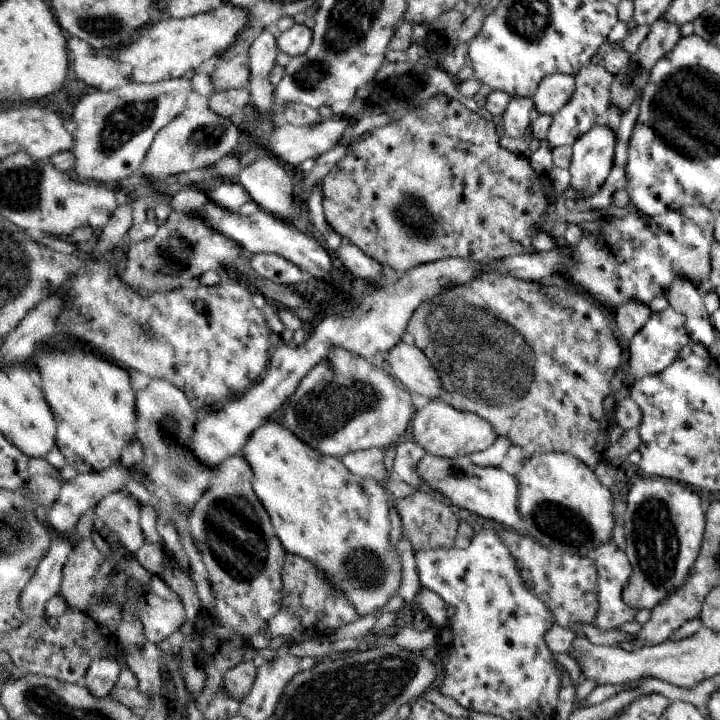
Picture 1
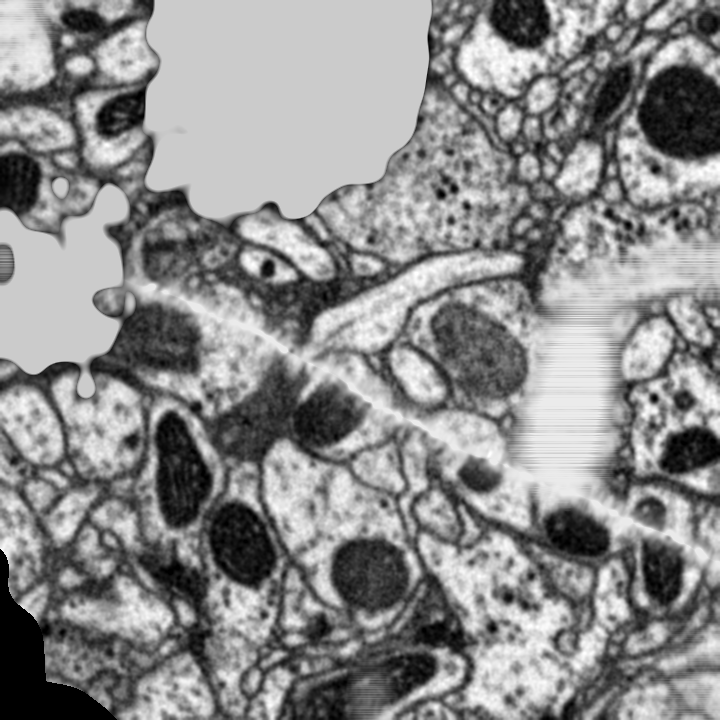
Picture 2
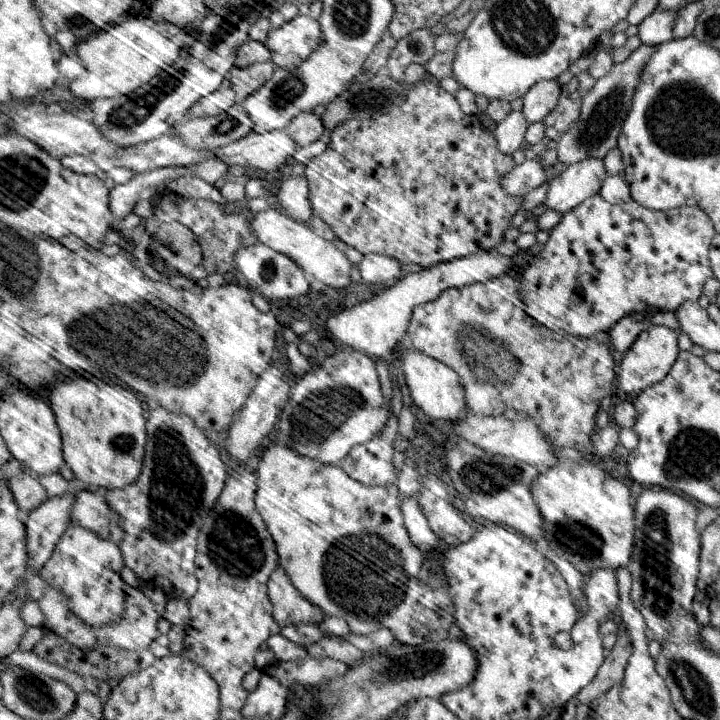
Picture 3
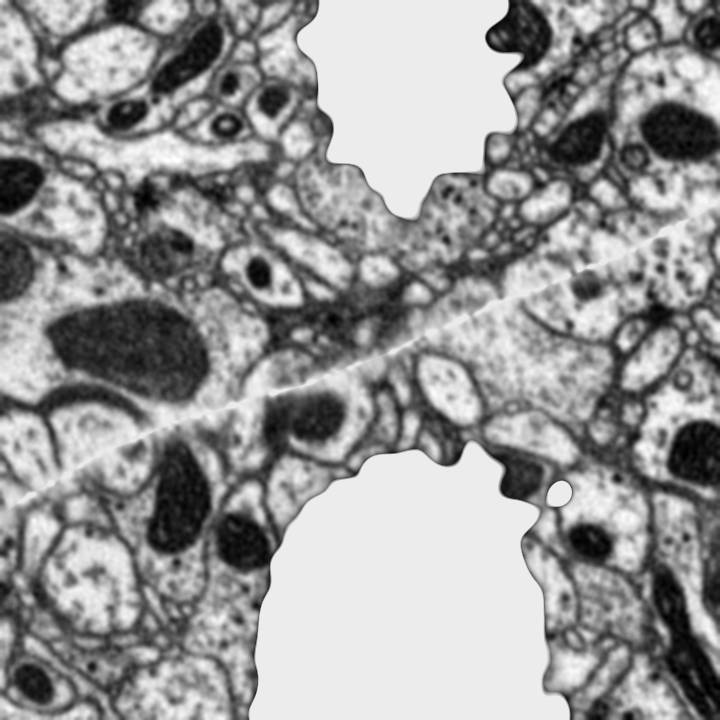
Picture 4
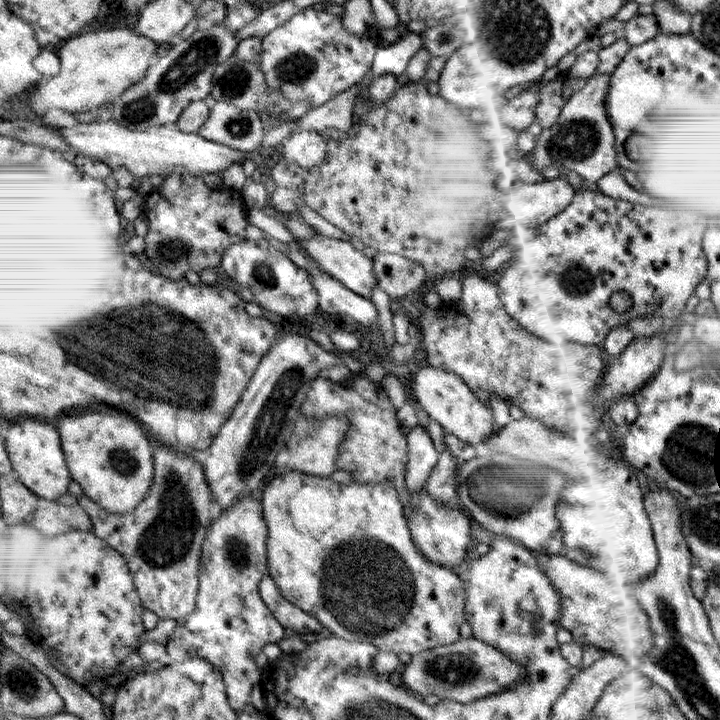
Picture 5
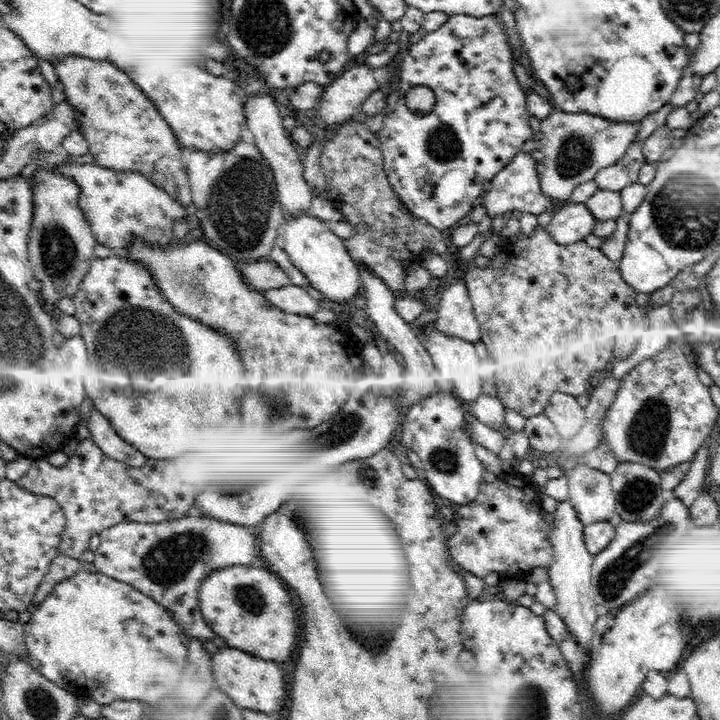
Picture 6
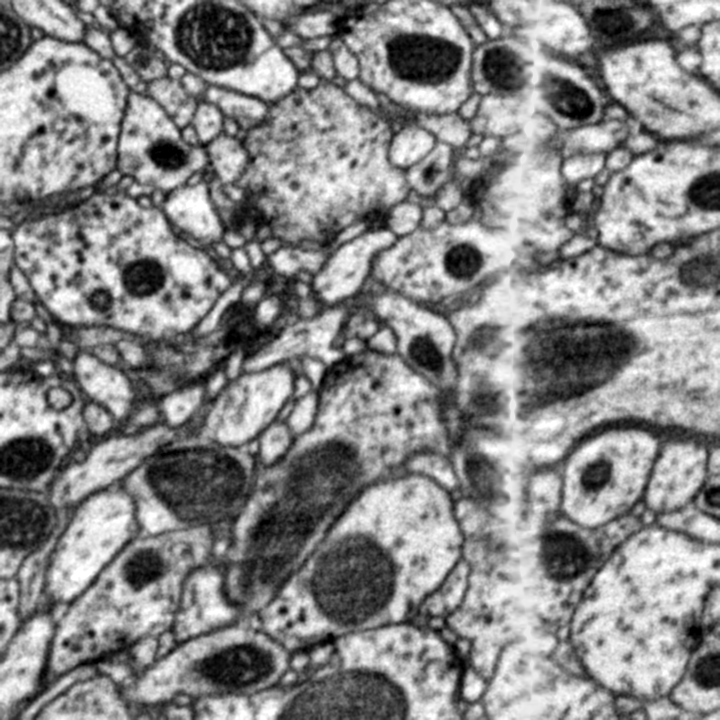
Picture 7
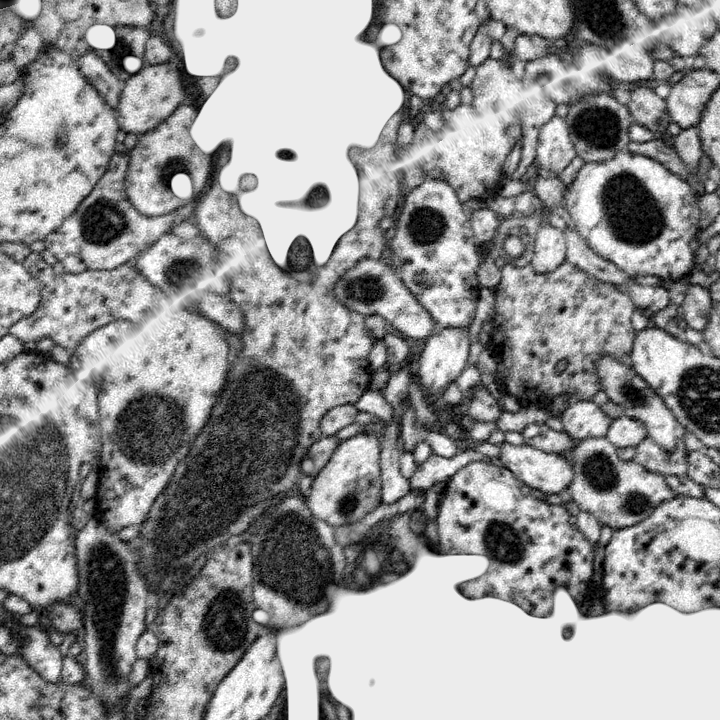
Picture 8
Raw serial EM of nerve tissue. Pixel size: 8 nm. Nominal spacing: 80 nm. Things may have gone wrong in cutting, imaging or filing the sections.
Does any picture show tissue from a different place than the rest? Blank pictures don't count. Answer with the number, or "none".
none

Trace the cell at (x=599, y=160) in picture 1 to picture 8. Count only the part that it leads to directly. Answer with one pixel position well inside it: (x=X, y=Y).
(x=552, y=475)

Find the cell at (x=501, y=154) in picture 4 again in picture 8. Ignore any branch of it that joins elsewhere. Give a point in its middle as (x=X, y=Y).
(x=584, y=420)

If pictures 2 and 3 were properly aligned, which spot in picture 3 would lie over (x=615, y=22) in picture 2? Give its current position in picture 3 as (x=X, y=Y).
(x=620, y=25)

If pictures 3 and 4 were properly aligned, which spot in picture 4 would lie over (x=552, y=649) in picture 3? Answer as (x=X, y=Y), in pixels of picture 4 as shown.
(x=559, y=645)

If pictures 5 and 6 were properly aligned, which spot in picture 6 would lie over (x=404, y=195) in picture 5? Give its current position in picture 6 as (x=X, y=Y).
(x=536, y=318)

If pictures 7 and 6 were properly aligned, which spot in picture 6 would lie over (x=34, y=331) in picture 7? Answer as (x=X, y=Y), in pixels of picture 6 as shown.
(x=390, y=35)

